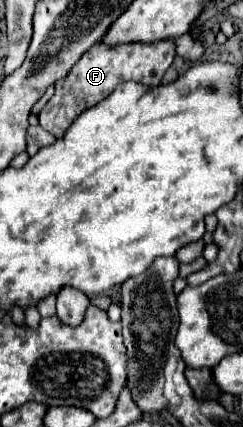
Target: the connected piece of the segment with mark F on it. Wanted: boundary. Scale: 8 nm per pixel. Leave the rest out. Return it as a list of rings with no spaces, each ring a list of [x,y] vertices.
[[[157,40],[151,44],[143,42],[131,42],[131,44],[117,44],[107,46],[103,42],[95,44],[89,52],[81,56],[81,60],[73,66],[69,76],[65,80],[59,80],[55,84],[53,98],[45,104],[45,108],[39,112],[39,124],[51,132],[55,138],[63,138],[65,130],[71,126],[71,122],[89,106],[95,106],[99,100],[107,98],[117,84],[121,82],[141,82],[147,86],[159,86],[165,70],[173,64],[175,58],[175,42],[173,40]]]

